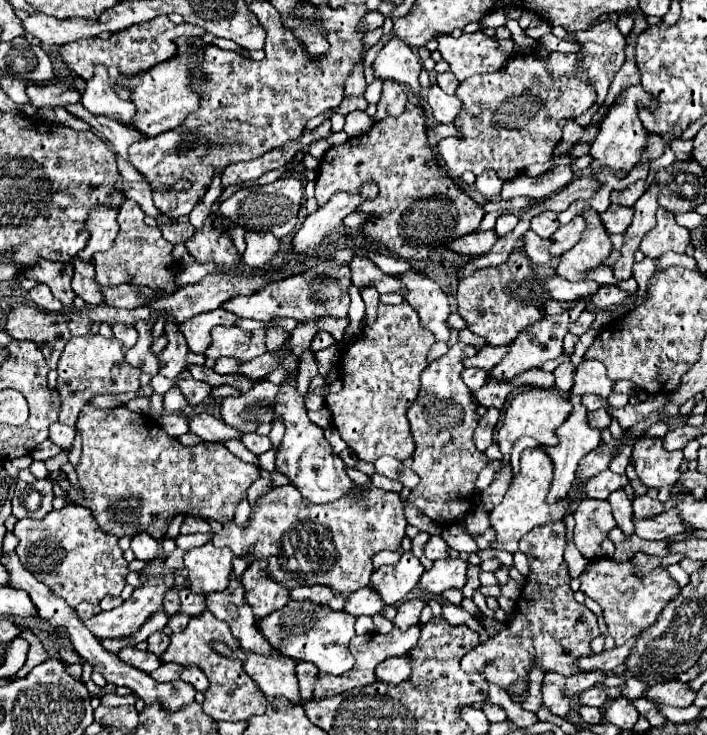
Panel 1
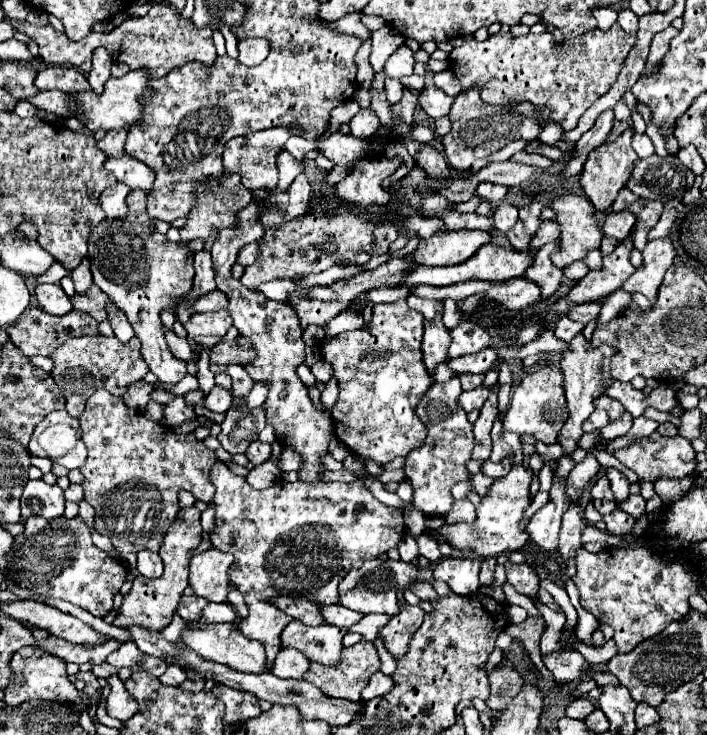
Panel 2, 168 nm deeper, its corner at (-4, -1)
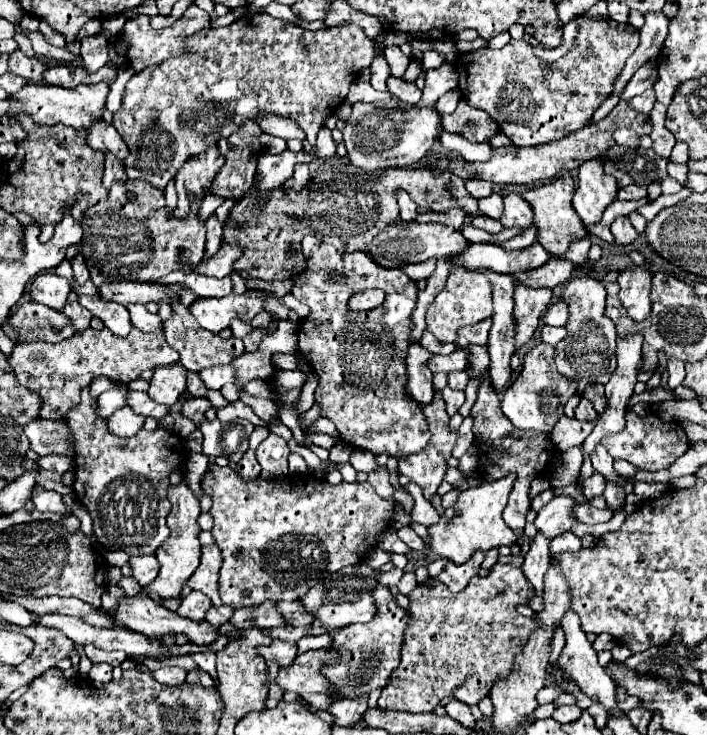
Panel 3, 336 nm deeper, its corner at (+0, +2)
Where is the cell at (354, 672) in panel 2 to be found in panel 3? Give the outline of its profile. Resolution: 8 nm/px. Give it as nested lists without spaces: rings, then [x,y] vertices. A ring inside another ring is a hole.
[[[327,649],[301,653],[289,667],[279,667],[275,683],[283,691],[293,691],[299,697],[307,699],[313,707],[327,711],[329,705],[333,703],[333,697],[331,697],[331,685],[321,675],[321,669],[323,665],[337,661],[339,661],[337,653]]]

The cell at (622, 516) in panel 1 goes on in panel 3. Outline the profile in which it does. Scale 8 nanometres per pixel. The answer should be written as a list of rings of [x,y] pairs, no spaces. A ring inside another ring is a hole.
[[[597,445],[597,449],[591,453],[591,463],[597,473],[601,473],[605,479],[615,481],[617,485],[625,485],[625,479],[619,479],[619,475],[613,469],[613,457],[609,457],[607,449],[603,445]]]

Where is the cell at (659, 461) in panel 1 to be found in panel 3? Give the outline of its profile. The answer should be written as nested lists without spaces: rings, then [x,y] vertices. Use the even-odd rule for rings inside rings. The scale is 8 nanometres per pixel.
[[[631,409],[625,415],[625,427],[621,433],[603,437],[601,443],[607,447],[611,457],[619,457],[645,471],[663,471],[669,469],[675,459],[679,459],[689,449],[689,439],[677,421],[661,421],[657,413],[649,411],[647,415],[637,415]]]

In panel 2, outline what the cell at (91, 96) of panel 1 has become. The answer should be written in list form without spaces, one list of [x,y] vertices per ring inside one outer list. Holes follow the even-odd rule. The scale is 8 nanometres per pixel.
[[[97,48],[93,54],[93,70],[87,78],[91,90],[99,94],[99,90],[103,90],[103,84],[109,80],[109,76],[111,76],[111,56],[107,54],[105,48]]]

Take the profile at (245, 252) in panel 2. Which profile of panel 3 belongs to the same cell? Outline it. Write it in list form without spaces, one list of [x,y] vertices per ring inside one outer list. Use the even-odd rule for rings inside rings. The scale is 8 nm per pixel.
[[[221,245],[221,249],[209,257],[203,259],[201,263],[193,265],[193,271],[199,275],[207,275],[207,277],[217,277],[223,279],[233,271],[233,261],[237,261],[241,257],[241,247],[237,245]]]

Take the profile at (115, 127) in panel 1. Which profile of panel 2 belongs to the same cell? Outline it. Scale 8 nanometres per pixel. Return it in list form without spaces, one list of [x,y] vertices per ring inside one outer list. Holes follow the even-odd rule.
[[[61,90],[39,92],[35,98],[29,98],[29,102],[33,102],[41,110],[47,110],[55,116],[65,118],[65,92],[61,92]]]

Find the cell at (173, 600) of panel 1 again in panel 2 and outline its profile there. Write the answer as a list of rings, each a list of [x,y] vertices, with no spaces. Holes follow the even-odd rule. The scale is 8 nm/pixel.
[[[195,594],[183,596],[183,598],[179,600],[177,614],[179,614],[183,620],[187,620],[187,622],[199,620],[199,618],[201,618],[201,610],[205,608],[205,604],[207,604],[207,600],[201,598],[201,596],[195,596]]]

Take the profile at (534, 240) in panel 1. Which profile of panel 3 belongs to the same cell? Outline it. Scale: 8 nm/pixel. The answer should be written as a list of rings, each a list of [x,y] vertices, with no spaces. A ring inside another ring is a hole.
[[[509,193],[503,195],[503,215],[501,215],[501,223],[509,229],[509,227],[521,227],[527,229],[533,223],[533,209],[527,201],[523,201],[521,195],[517,193]]]

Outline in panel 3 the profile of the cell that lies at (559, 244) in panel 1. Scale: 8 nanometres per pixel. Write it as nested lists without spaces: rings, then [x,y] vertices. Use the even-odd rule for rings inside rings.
[[[523,285],[515,287],[515,309],[513,309],[513,321],[515,321],[515,341],[517,349],[521,349],[535,333],[541,315],[547,311],[553,291],[551,289],[529,289]]]

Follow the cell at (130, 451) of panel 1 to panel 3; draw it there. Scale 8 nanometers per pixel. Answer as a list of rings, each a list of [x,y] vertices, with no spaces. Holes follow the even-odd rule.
[[[89,389],[81,391],[81,401],[77,403],[77,409],[71,409],[65,419],[75,435],[75,499],[83,503],[93,519],[93,533],[97,541],[109,549],[123,549],[127,551],[129,557],[133,555],[155,555],[155,551],[165,543],[169,537],[169,527],[165,523],[165,517],[169,513],[169,499],[167,499],[167,489],[169,489],[169,473],[183,463],[185,459],[185,449],[183,441],[179,435],[171,433],[169,429],[153,429],[145,431],[141,429],[135,437],[123,439],[115,437],[107,429],[107,421],[99,419],[95,415],[97,403],[89,397]]]

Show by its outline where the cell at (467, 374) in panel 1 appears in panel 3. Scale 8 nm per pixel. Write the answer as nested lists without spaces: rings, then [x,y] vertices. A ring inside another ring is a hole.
[[[455,371],[455,373],[449,373],[449,375],[447,375],[447,385],[449,385],[451,389],[459,389],[459,391],[463,391],[463,389],[467,387],[467,383],[469,383],[467,373]]]

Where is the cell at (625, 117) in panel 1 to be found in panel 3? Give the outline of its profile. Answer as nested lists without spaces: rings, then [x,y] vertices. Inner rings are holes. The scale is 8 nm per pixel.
[[[597,159],[585,161],[577,173],[577,189],[573,195],[573,209],[589,227],[601,221],[609,203],[617,197],[617,181],[603,173],[603,163]]]

